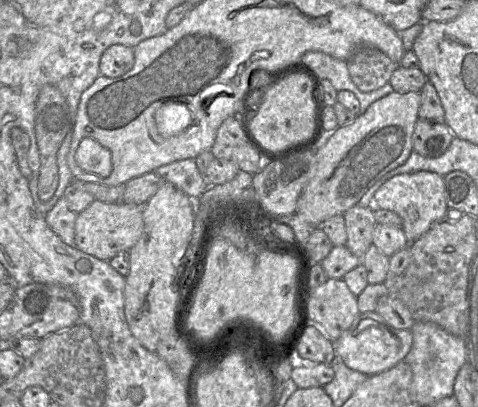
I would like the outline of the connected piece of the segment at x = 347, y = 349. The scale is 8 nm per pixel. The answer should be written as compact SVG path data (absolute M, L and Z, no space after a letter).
M376 311L360 313L351 327L334 342L337 359L368 376L384 372L404 361L413 344L410 329L396 329Z

